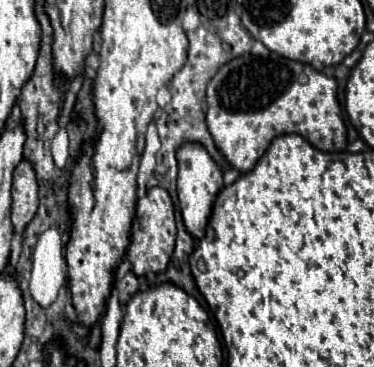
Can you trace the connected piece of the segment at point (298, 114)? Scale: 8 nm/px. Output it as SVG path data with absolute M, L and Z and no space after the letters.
M242 54L230 60L210 80L208 90L206 90L206 102L208 102L206 120L208 120L210 134L218 150L240 172L252 170L254 164L260 160L260 156L266 152L272 138L280 134L290 134L290 132L300 134L304 140L308 140L314 148L322 152L342 152L346 150L346 144L348 144L346 124L344 124L342 108L338 102L336 80L324 76L322 72L316 72L310 64L294 62L278 54L270 54L268 58L256 58L252 54Z

